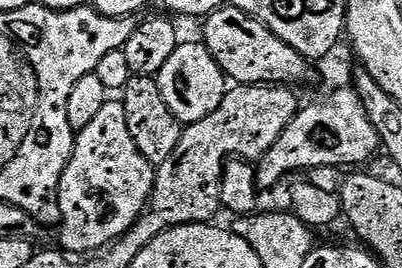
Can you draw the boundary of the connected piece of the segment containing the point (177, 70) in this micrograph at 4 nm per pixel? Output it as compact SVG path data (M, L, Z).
M184 40L179 44L169 63L165 63L165 67L161 67L157 74L161 93L165 95L169 109L184 126L192 125L194 121L205 119L213 111L217 111L229 88L229 78L217 59L208 51L206 45L195 41Z

